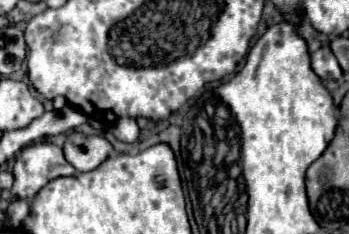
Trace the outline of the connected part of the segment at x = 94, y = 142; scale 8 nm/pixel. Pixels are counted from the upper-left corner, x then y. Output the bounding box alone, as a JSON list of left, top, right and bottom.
[62,132,114,172]

